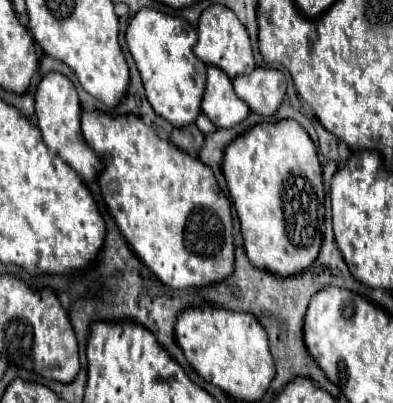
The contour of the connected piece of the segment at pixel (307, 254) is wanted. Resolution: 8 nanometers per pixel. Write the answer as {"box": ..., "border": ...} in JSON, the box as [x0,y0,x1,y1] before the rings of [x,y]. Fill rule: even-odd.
{"box":[222,121,324,277],"border":[[[296,121],[262,123],[240,135],[224,151],[222,171],[228,183],[228,191],[234,209],[240,219],[244,249],[250,263],[258,269],[278,273],[280,277],[298,275],[306,271],[314,257],[318,257],[322,243],[324,225],[324,185],[322,185],[322,165],[318,161],[316,147],[308,133]]]}

